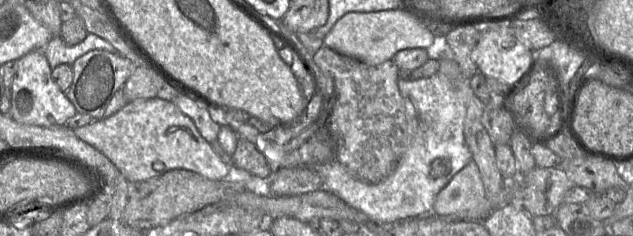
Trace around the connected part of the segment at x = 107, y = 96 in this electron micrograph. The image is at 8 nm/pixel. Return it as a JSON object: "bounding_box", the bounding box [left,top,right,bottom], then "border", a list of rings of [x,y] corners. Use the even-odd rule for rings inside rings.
{"bounding_box":[65,50,137,120],"border":[[[91,50],[80,56],[71,65],[73,82],[65,92],[77,113],[88,114],[94,120],[101,119],[113,95],[125,84],[137,68],[129,59],[104,50]]]}

